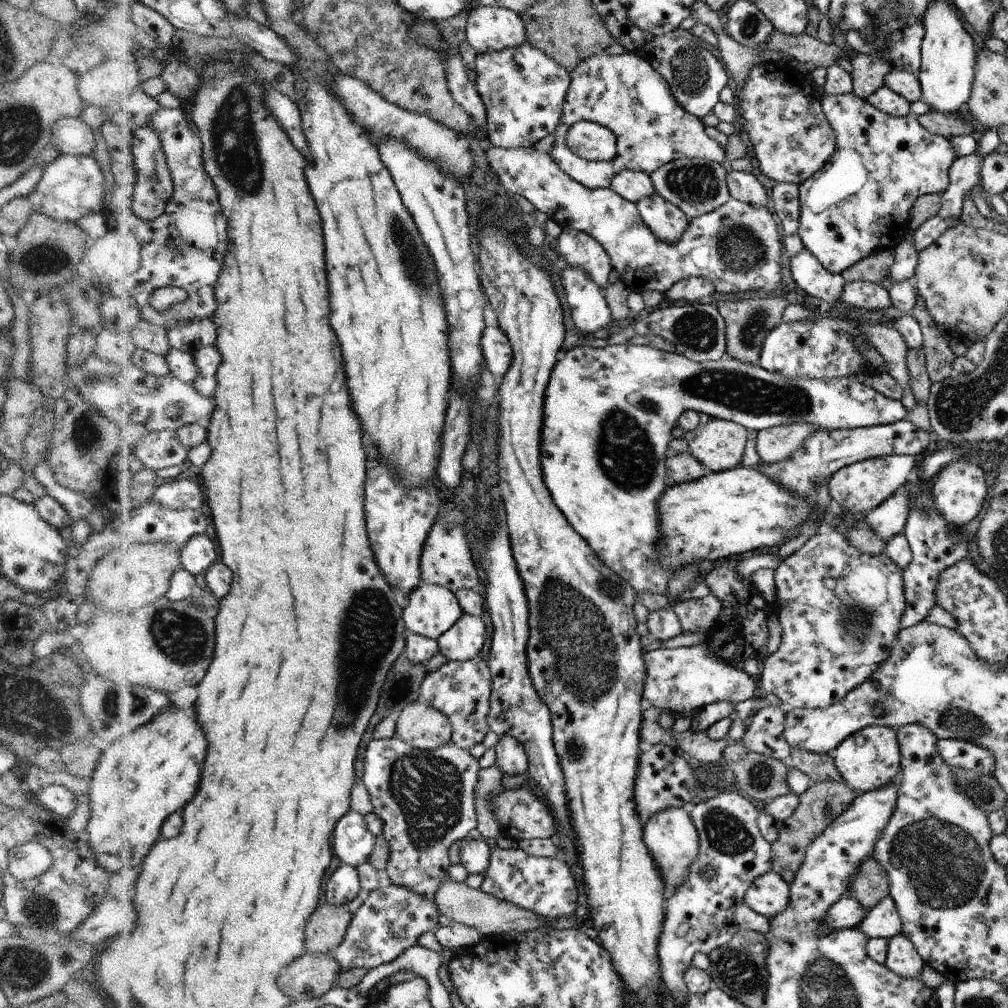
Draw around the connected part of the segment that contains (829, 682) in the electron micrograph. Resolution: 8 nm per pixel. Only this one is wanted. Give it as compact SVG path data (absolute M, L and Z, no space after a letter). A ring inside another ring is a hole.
M831 530L827 534L816 534L812 536L800 550L785 558L775 569L775 585L777 590L778 618L781 624L783 635L780 646L776 652L768 654L760 661L761 672L759 680L762 689L767 694L775 694L780 698L782 704L787 709L815 709L826 708L834 705L835 702L842 701L852 689L863 684L864 681L876 673L879 666L891 656L891 650L901 632L900 622L905 613L907 604L904 604L906 584L902 584L902 569L885 553L869 555L859 548L852 546L846 535L841 535L836 530Z

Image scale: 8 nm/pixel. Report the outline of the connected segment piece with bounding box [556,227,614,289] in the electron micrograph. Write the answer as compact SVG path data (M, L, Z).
M566 227L558 237L556 252L562 260L562 264L570 263L587 271L592 280L597 282L602 289L606 289L610 285L608 278L610 278L614 265L607 250L591 234Z

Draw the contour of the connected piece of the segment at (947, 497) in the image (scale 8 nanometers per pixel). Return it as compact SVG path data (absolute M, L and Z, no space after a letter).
M960 459L944 467L932 482L933 499L940 514L949 522L949 525L954 525L957 531L971 532L978 522L976 516L982 510L988 494L984 473L980 465L972 464L968 459Z

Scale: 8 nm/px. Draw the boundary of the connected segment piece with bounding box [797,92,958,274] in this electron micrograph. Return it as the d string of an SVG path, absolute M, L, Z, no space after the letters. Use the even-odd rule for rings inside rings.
M853 92L836 96L824 94L821 97L823 110L826 112L828 122L831 123L831 126L835 129L835 135L838 139L838 148L835 150L835 154L831 160L824 165L818 173L812 176L810 180L804 181L799 185L801 213L799 216L799 231L797 234L801 238L805 249L819 259L825 268L834 274L842 274L844 270L850 269L851 266L858 264L860 260L870 256L872 253L883 249L893 250L896 247L896 244L904 238L904 232L910 232L908 230L908 224L906 224L906 216L910 214L912 204L925 194L942 194L948 188L949 168L951 162L958 156L953 149L951 140L948 140L942 135L930 135L928 131L925 131L922 126L920 126L918 118L914 114L910 114L907 117L896 117L886 114Z

